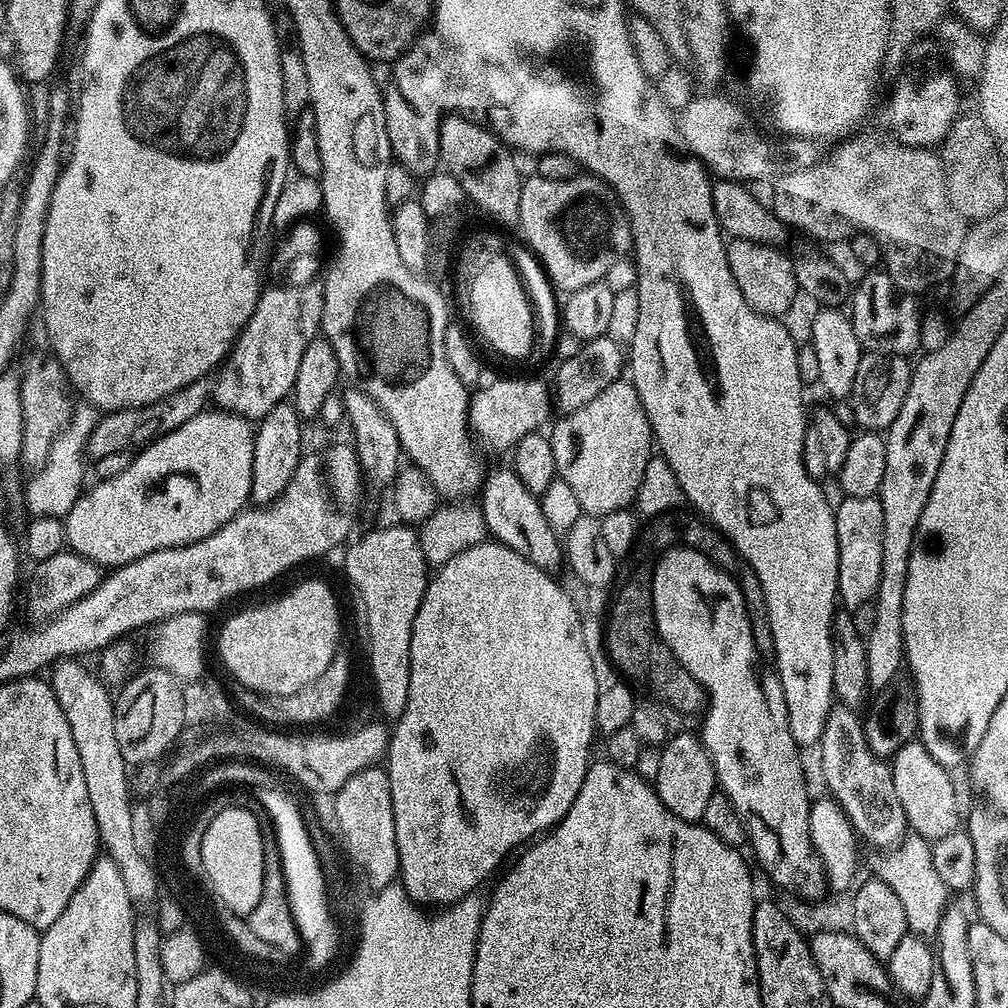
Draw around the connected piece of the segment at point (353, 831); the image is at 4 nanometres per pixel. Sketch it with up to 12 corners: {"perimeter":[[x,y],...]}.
{"perimeter":[[387,771],[335,793],[342,848],[372,890],[400,874]]}

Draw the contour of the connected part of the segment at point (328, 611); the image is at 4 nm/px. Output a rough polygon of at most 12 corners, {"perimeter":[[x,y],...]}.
{"perimeter":[[320,580],[232,616],[220,656],[265,698],[335,658],[340,608]]}

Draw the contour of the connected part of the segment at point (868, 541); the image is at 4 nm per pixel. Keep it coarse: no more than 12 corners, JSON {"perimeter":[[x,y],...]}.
{"perimeter":[[844,496],[834,508],[839,603],[875,601],[882,506]]}

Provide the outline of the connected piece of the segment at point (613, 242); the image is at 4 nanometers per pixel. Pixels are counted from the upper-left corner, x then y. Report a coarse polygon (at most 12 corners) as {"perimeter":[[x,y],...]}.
{"perimeter":[[535,174],[518,230],[561,293],[632,252],[605,180]]}

